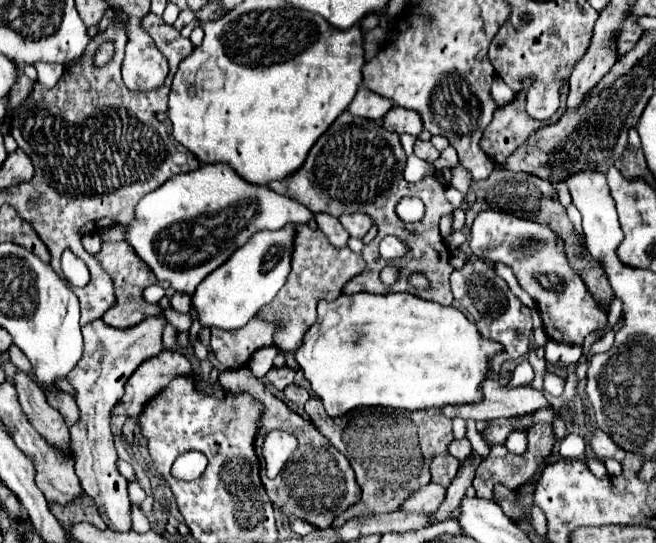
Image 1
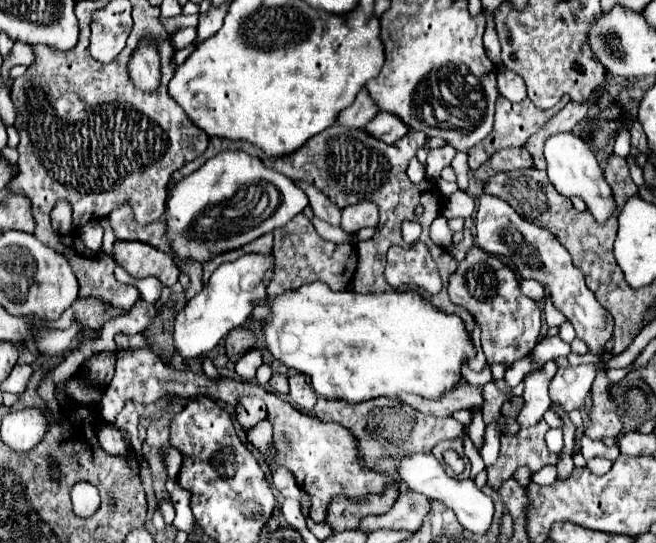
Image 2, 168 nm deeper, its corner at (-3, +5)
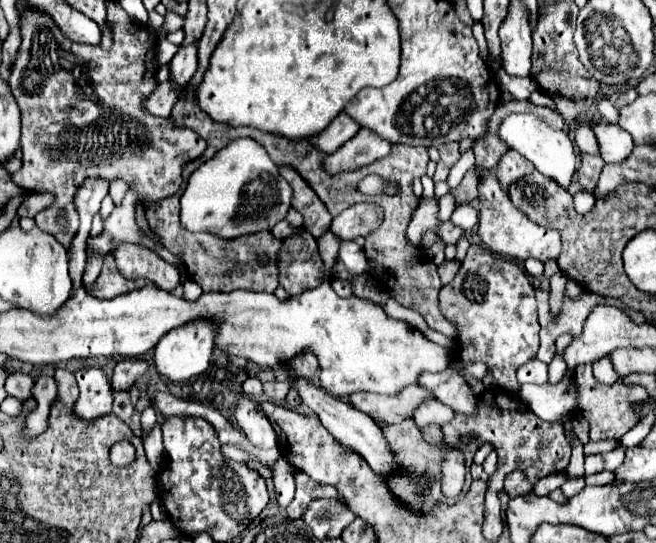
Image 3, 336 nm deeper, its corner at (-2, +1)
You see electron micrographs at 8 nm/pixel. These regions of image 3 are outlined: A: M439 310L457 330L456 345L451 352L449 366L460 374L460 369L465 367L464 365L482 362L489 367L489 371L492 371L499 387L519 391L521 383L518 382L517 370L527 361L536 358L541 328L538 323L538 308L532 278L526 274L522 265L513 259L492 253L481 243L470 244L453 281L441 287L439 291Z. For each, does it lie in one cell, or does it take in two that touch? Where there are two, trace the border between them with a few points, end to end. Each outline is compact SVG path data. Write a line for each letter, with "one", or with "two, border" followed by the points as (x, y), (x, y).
A: one

